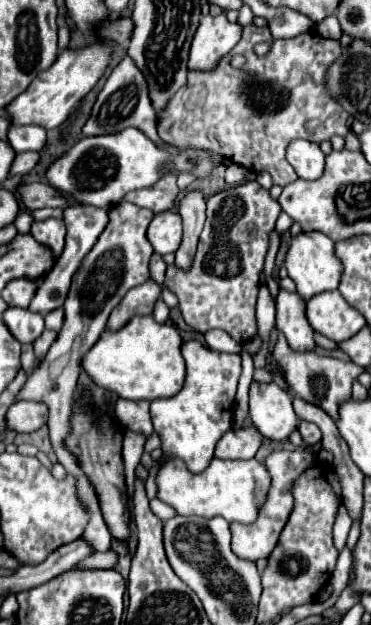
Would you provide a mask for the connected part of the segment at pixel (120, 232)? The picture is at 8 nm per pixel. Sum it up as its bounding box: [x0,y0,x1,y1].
[18,202,154,552]

